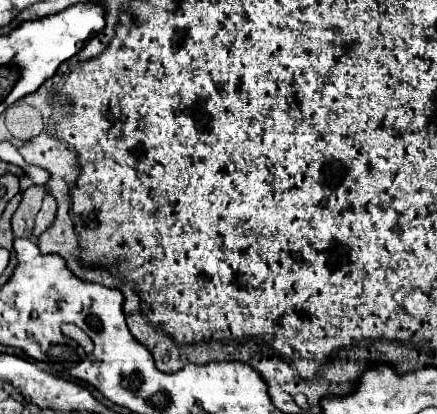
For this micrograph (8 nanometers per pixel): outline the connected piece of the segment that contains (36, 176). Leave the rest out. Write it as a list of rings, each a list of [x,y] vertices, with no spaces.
[[[22,162],[20,164],[20,168],[24,170],[24,174],[26,174],[26,178],[32,182],[32,184],[36,184],[36,186],[44,186],[46,184],[46,180],[50,178],[48,174],[48,170],[44,170],[44,168],[38,168],[38,166],[34,166],[34,164],[26,164],[26,162]]]

